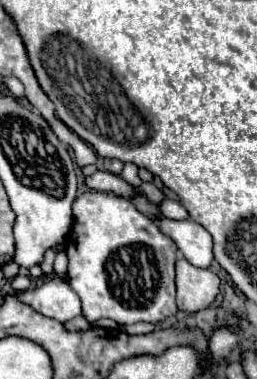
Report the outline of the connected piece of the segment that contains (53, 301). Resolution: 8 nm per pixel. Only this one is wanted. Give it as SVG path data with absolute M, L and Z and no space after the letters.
M50 276L40 288L16 294L16 298L30 304L40 314L56 318L58 322L68 322L82 314L78 294L70 290L66 278L62 276Z

